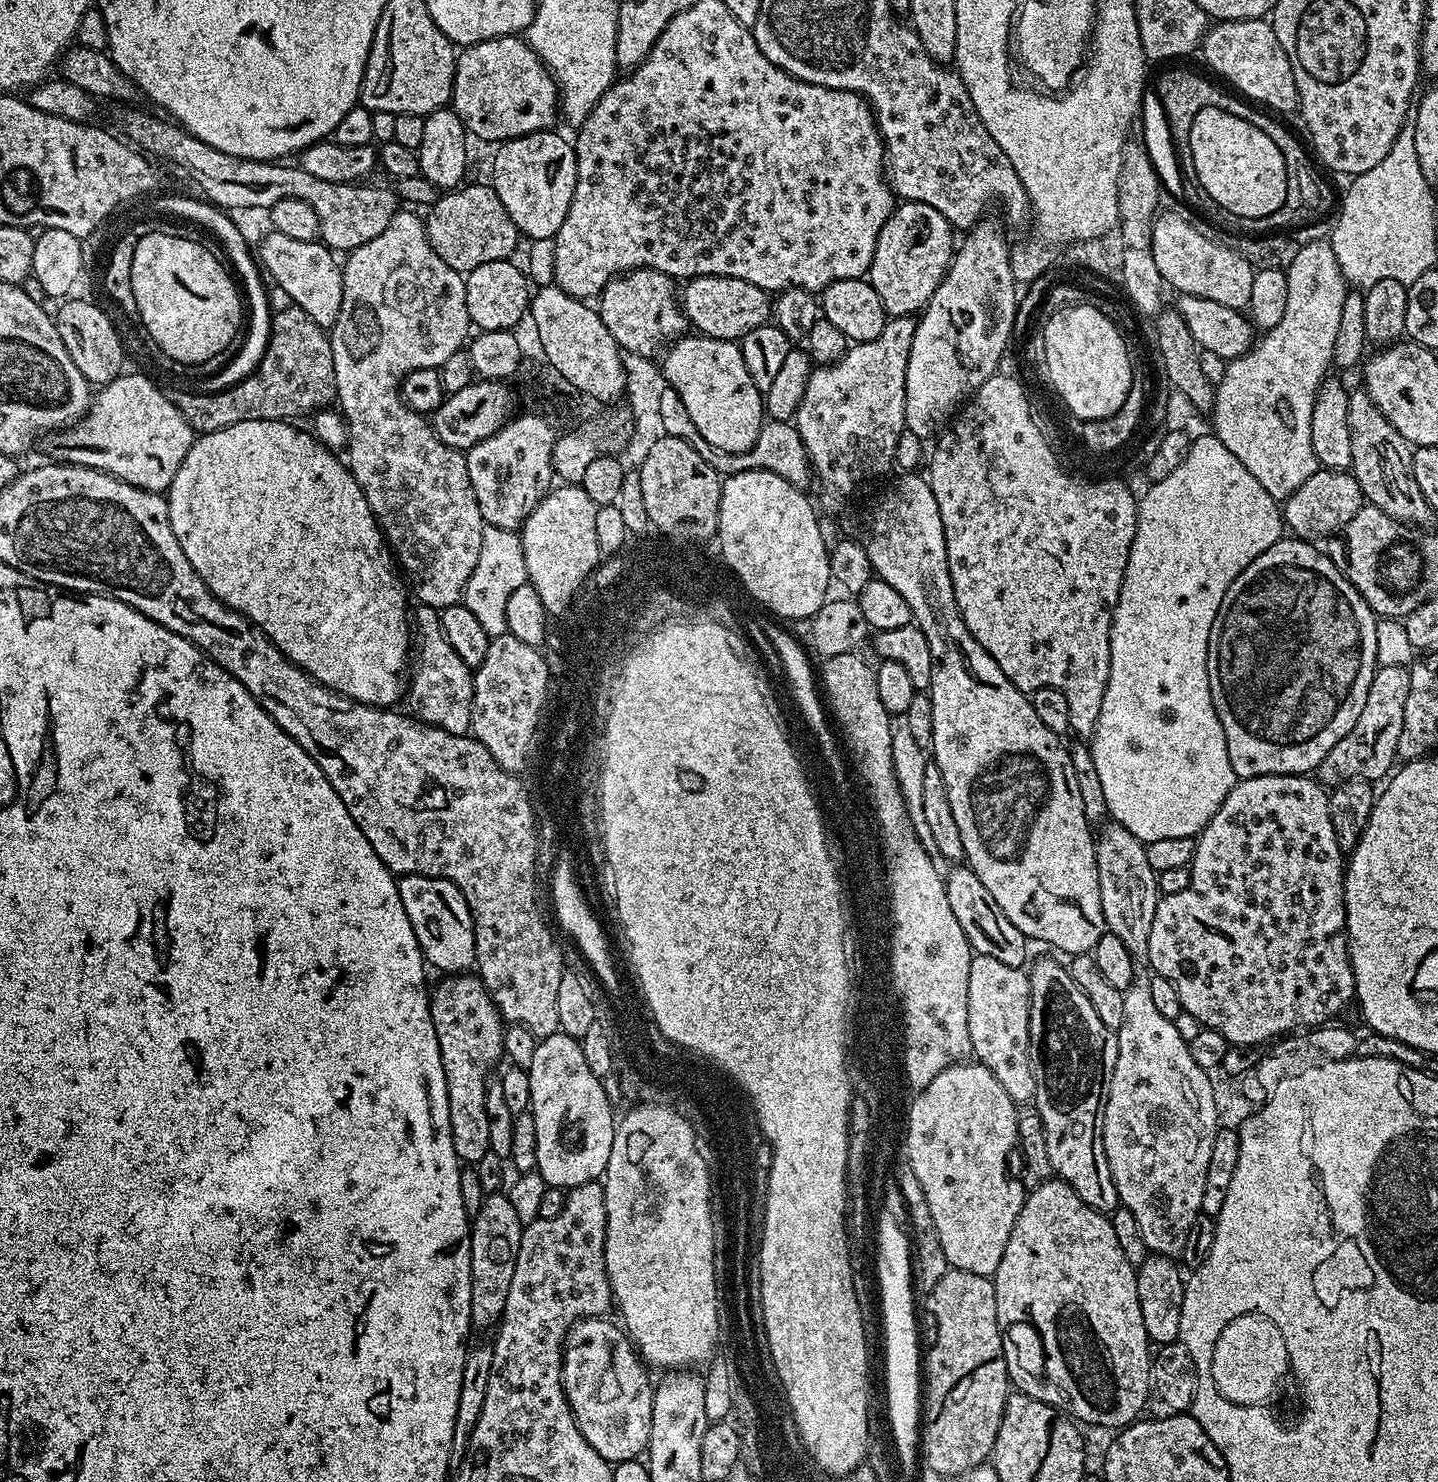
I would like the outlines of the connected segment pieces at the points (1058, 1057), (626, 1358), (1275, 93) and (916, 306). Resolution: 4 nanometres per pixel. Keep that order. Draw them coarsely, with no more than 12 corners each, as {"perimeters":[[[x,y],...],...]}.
{"perimeters":[[[1067,967],[1030,968],[1035,1105],[1059,1179],[1105,1214],[1118,1058]],[[608,1318],[564,1339],[564,1393],[613,1465],[645,1455],[654,1380]],[[1267,19],[1213,23],[1205,62],[1241,97],[1297,111],[1294,70]],[[934,206],[893,207],[866,273],[889,317],[927,304],[954,255]]]}

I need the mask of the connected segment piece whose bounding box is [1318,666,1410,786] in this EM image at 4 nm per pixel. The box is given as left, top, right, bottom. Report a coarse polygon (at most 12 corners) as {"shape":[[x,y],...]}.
{"shape":[[1377,667],[1319,783],[1383,781],[1398,760],[1408,668]]}

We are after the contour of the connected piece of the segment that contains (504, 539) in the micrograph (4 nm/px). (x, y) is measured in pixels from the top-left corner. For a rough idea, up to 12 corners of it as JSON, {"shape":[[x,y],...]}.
{"shape":[[485,525],[463,604],[488,636],[507,633],[506,603],[528,581],[513,529]]}

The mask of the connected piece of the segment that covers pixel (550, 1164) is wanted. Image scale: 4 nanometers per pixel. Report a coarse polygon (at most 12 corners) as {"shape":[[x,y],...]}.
{"shape":[[575,1036],[528,1067],[535,1171],[567,1190],[608,1171],[617,1121]]}

